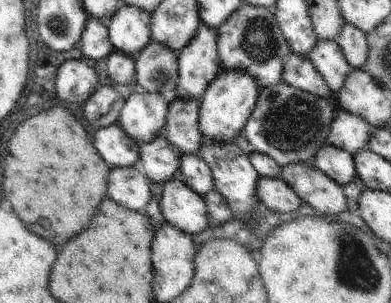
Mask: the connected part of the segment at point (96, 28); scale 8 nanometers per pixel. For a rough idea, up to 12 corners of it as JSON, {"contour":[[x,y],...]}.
{"contour":[[89,17],[78,47],[98,66],[114,49],[108,23]]}

